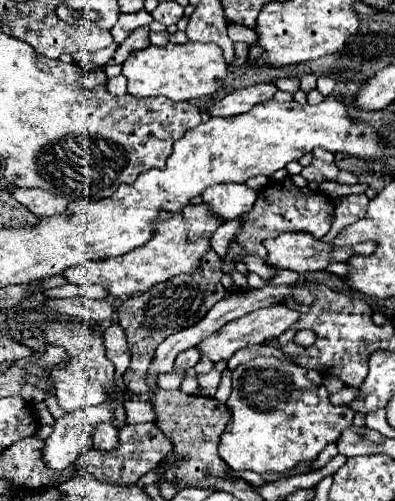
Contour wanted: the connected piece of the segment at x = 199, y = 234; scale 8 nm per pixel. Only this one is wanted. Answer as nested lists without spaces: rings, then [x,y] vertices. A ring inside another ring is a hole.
[[[205,203],[187,205],[175,217],[167,217],[163,213],[159,217],[153,237],[145,245],[133,249],[131,253],[113,257],[113,259],[105,259],[105,261],[89,261],[85,265],[69,267],[63,271],[63,275],[69,283],[75,283],[75,285],[85,285],[85,283],[101,285],[115,297],[121,297],[121,295],[129,297],[135,293],[143,293],[143,291],[151,289],[155,283],[167,281],[175,275],[197,273],[197,269],[201,269],[201,261],[203,261],[205,253],[211,251],[209,239],[221,223],[223,221],[217,221],[217,217],[213,217],[213,213],[209,213],[209,209],[205,209]]]

